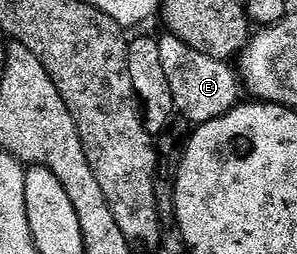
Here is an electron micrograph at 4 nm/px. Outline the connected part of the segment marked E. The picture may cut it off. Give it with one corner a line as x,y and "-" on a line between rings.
175,35
164,36
159,39
161,66
165,68
169,89
173,89
176,112
188,123
198,125
232,111
241,99
241,79
236,68
230,62
197,53
197,49
185,45
185,41

